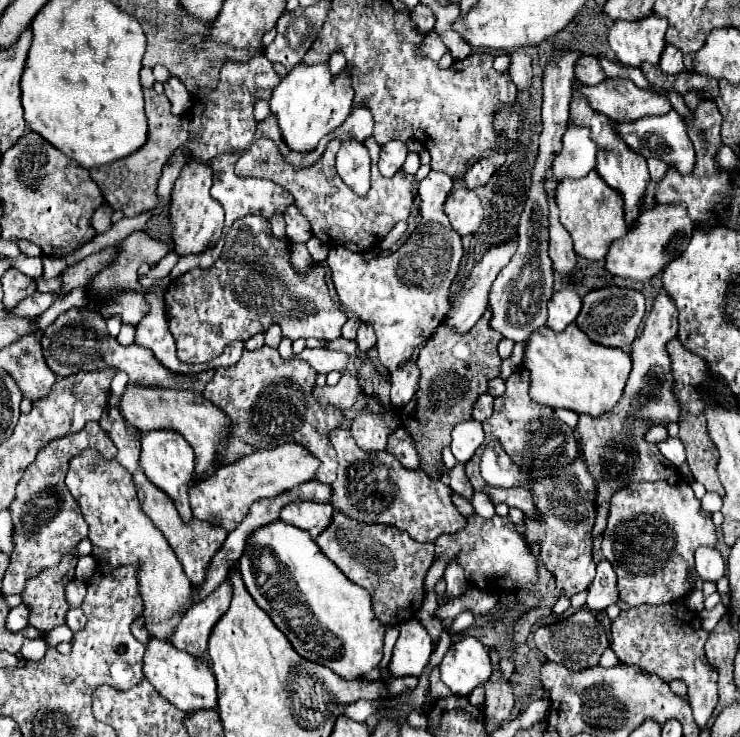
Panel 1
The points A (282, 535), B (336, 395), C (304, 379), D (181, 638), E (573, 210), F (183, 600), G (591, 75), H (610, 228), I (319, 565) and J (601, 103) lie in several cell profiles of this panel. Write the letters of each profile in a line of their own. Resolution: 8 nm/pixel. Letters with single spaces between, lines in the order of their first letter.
A I
B
C
D
E H
F
G
J

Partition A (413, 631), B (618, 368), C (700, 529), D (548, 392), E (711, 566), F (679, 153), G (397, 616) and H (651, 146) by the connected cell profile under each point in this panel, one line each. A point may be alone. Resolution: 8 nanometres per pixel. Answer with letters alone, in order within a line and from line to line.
A
B D
C
E
F H
G

